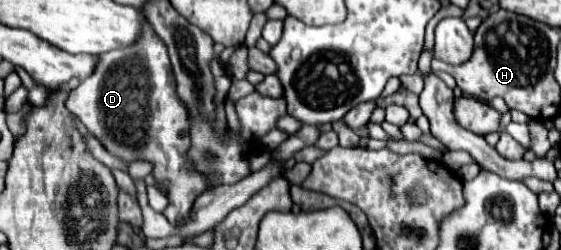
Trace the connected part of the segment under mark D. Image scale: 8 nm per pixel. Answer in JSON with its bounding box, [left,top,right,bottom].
[66,19,208,225]

